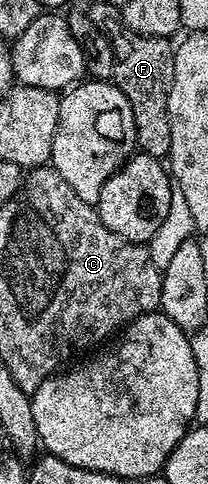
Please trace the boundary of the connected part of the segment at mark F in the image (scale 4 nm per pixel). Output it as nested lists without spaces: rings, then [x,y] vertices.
[[[121,28],[112,32],[110,40],[113,50],[112,83],[133,103],[133,116],[137,120],[137,147],[146,156],[168,157],[171,146],[169,109],[162,103],[162,94],[168,94],[173,85],[174,45],[165,38],[141,36]]]

